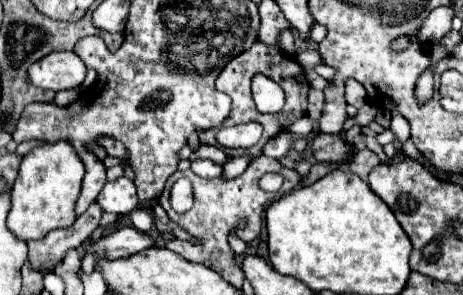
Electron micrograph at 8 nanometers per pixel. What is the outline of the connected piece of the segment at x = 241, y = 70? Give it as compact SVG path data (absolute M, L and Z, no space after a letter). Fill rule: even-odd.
M257 40L249 50L241 52L239 56L235 56L223 70L221 74L217 76L217 90L225 92L231 96L233 100L233 108L231 108L231 114L227 116L227 120L221 124L221 126L235 126L235 124L243 124L247 120L255 120L259 124L263 124L263 140L259 142L259 146L265 146L267 140L275 138L281 130L287 130L295 120L307 116L307 92L309 92L309 82L303 74L303 68L301 64L289 56L289 54L283 54L277 46L267 46L267 44L261 44L261 40ZM253 74L265 74L269 78L273 78L283 90L285 90L285 106L281 110L281 114L261 114L257 108L255 108L255 102L251 98L251 76Z

